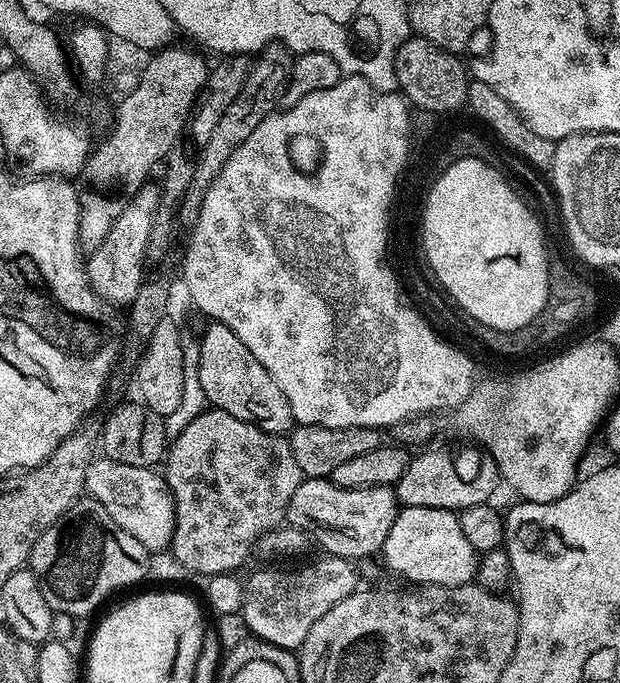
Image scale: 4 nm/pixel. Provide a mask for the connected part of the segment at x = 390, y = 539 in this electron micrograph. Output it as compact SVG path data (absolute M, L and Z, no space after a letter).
M401 507L382 549L384 564L413 585L462 586L476 579L478 554L462 534L460 517L450 508Z

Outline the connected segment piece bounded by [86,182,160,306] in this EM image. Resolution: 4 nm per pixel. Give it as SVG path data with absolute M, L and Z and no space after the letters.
M144 182L135 189L136 197L129 199L118 214L110 234L106 234L102 246L98 246L86 260L88 285L108 304L127 306L134 302L138 290L144 285L146 273L146 249L150 238L150 226L154 226L154 214L160 201L160 189L155 183Z

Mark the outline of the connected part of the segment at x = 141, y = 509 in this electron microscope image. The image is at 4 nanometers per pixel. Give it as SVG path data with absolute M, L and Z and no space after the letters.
M100 456L93 459L86 470L84 489L91 499L102 504L106 514L110 515L126 534L137 538L149 552L156 554L156 551L165 551L171 545L173 528L176 525L173 496L159 471L129 466Z

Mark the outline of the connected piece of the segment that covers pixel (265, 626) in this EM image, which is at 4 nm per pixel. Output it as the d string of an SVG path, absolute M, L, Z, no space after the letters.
M327 554L321 557L321 560L316 560L313 564L304 564L301 568L264 568L244 580L242 621L251 635L273 643L274 646L298 650L306 642L306 634L310 634L310 626L314 626L314 622L318 622L318 618L326 614L326 610L334 610L334 606L338 606L342 598L358 591L357 565L353 561Z

